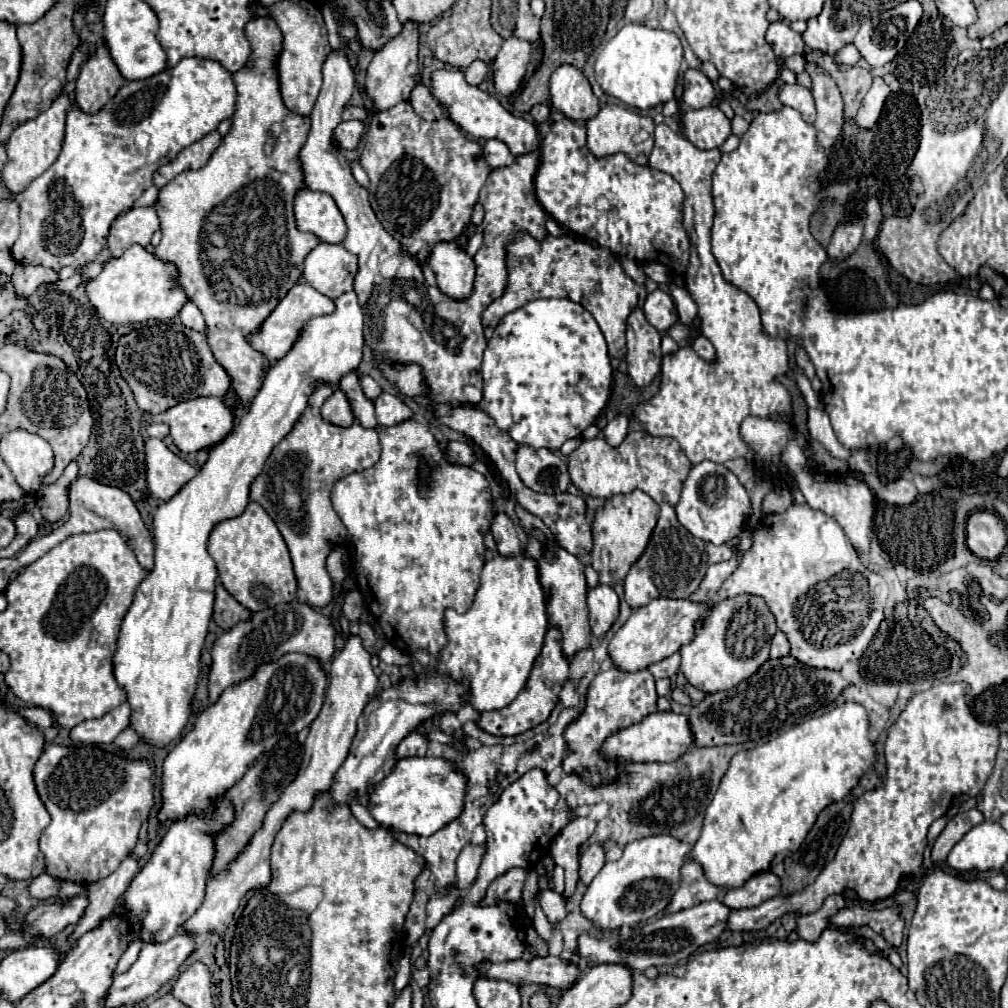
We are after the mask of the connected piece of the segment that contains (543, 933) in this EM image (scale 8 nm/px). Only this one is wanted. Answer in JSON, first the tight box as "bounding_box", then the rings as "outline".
{"bounding_box":[533,904,553,942],"outline":[[[537,904],[537,908],[535,908],[533,926],[535,926],[537,934],[539,934],[545,942],[549,942],[549,940],[551,940],[551,934],[553,934],[553,930],[551,930],[551,922],[545,918],[545,914],[543,914],[543,910],[541,910],[541,906],[539,906],[539,904]]]}

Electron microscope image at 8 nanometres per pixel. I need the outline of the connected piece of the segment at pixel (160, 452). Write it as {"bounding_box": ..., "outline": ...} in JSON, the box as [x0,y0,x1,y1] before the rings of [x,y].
{"bounding_box":[145,438,197,500],"outline":[[[149,438],[145,442],[145,454],[149,492],[159,500],[171,500],[193,476],[197,476],[197,468],[173,454],[159,438]]]}

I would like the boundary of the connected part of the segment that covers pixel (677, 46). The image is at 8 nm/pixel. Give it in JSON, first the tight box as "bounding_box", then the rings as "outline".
{"bounding_box":[595,24,683,110],"outline":[[[625,24],[599,52],[595,78],[607,96],[617,98],[631,108],[647,110],[673,98],[681,60],[683,48],[673,32],[653,30],[645,24]]]}

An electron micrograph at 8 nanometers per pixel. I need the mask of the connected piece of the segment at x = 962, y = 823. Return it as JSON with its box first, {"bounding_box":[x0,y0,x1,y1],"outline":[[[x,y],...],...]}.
{"bounding_box":[933,808,985,866],"outline":[[[973,808],[969,812],[959,812],[955,818],[951,818],[947,822],[945,830],[939,834],[939,838],[933,844],[933,862],[935,862],[935,866],[941,864],[947,858],[949,850],[961,840],[961,836],[965,832],[969,832],[973,826],[981,824],[983,820],[985,818],[983,818],[983,814],[977,808]]]}

